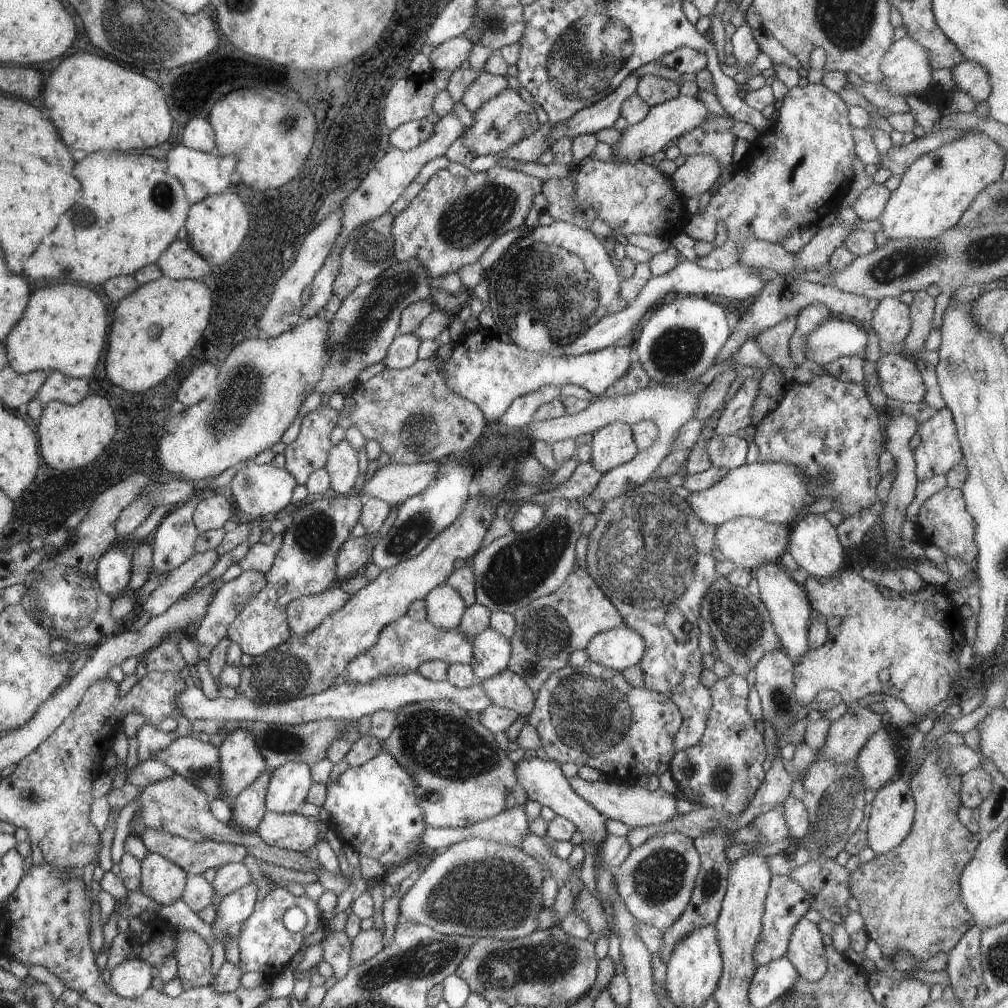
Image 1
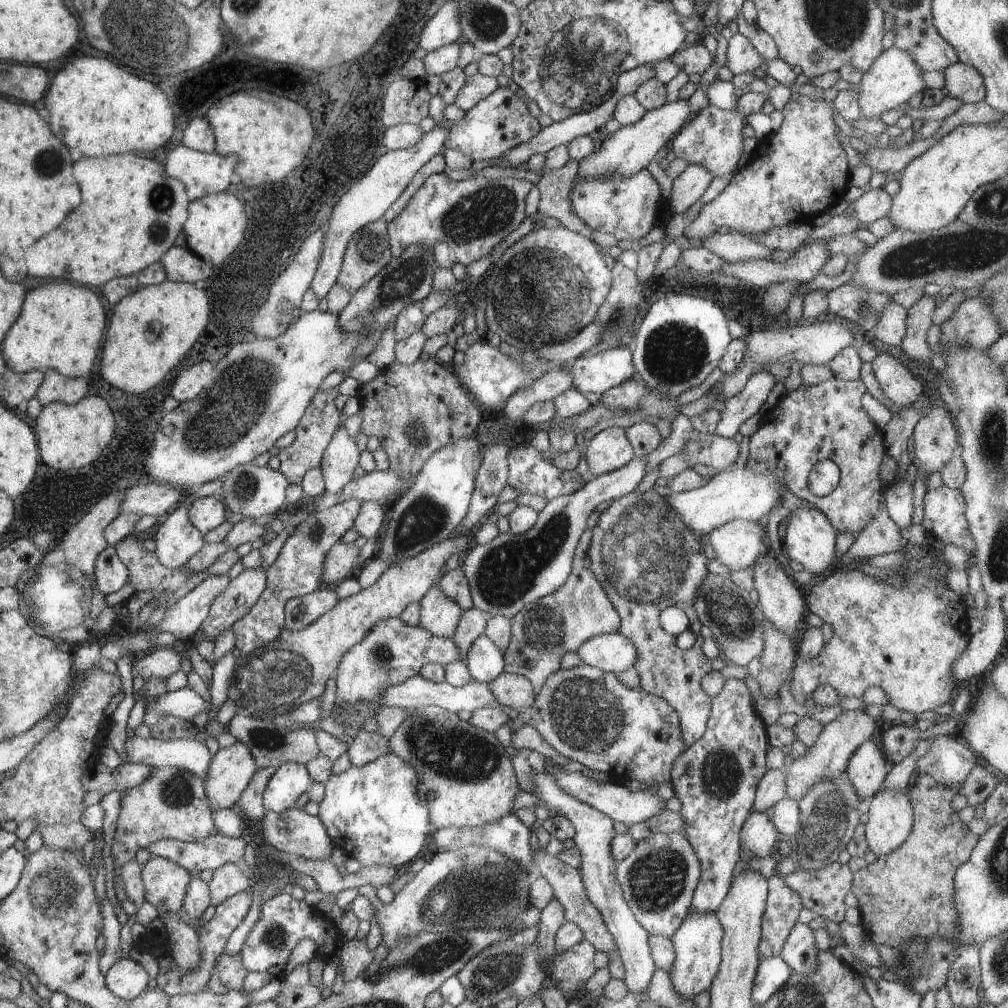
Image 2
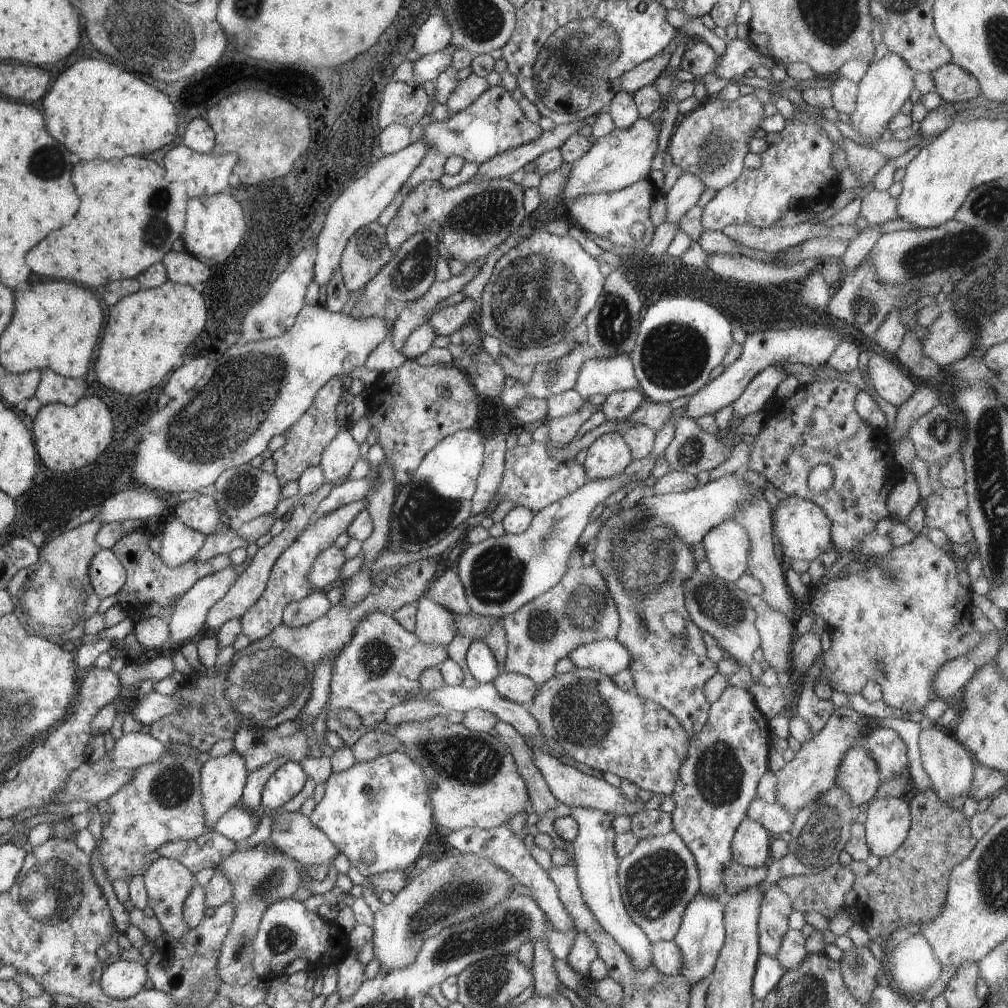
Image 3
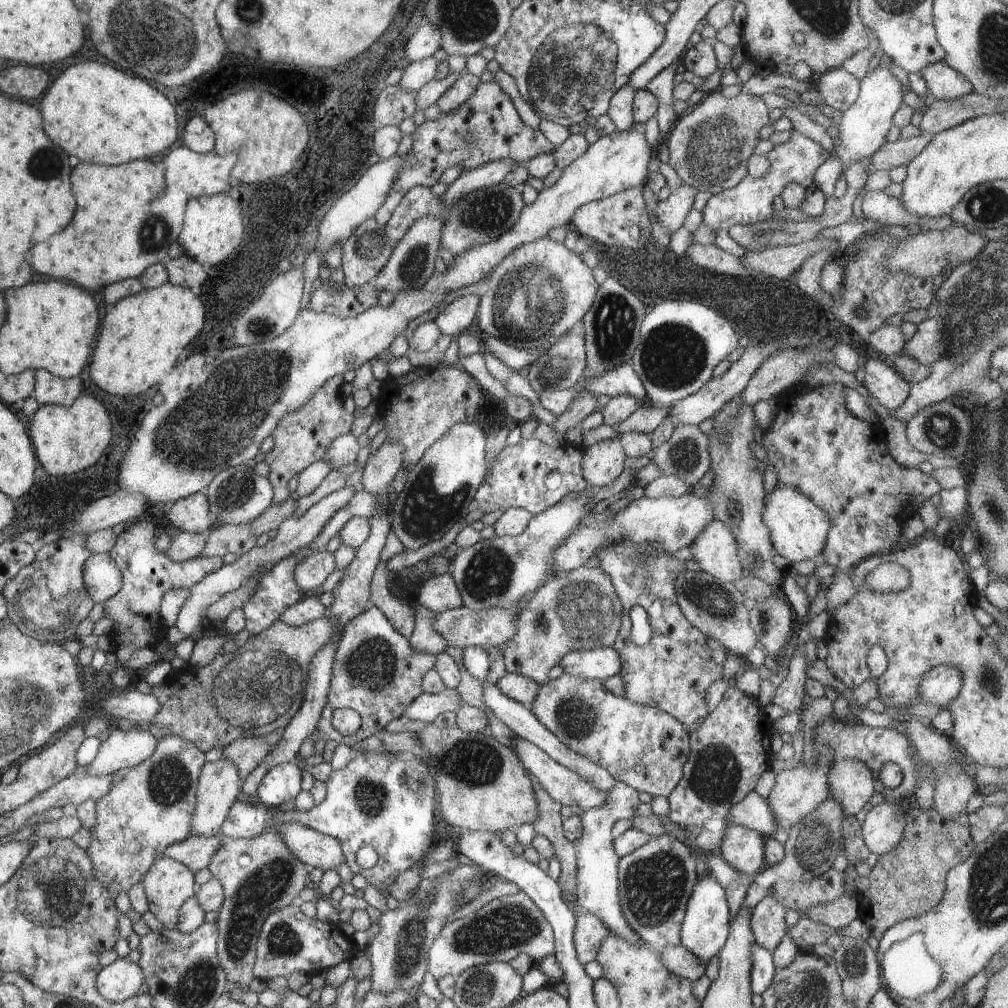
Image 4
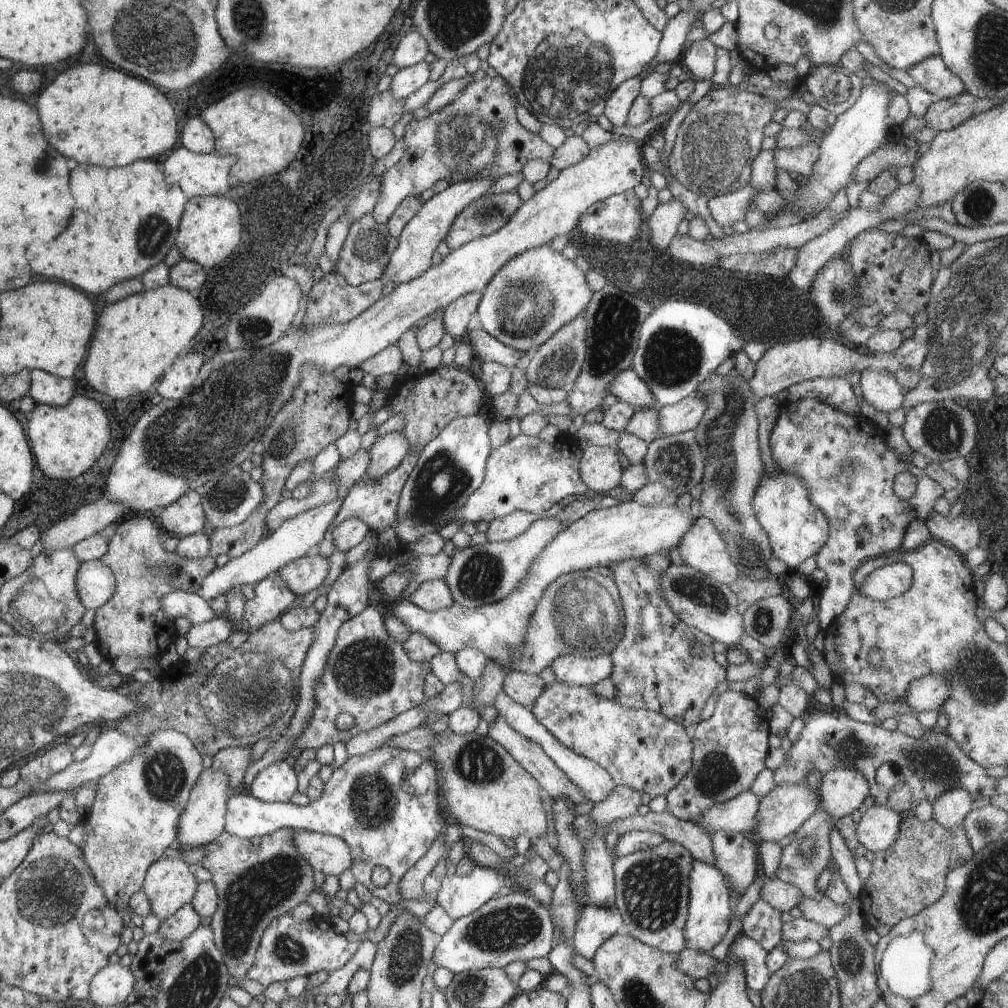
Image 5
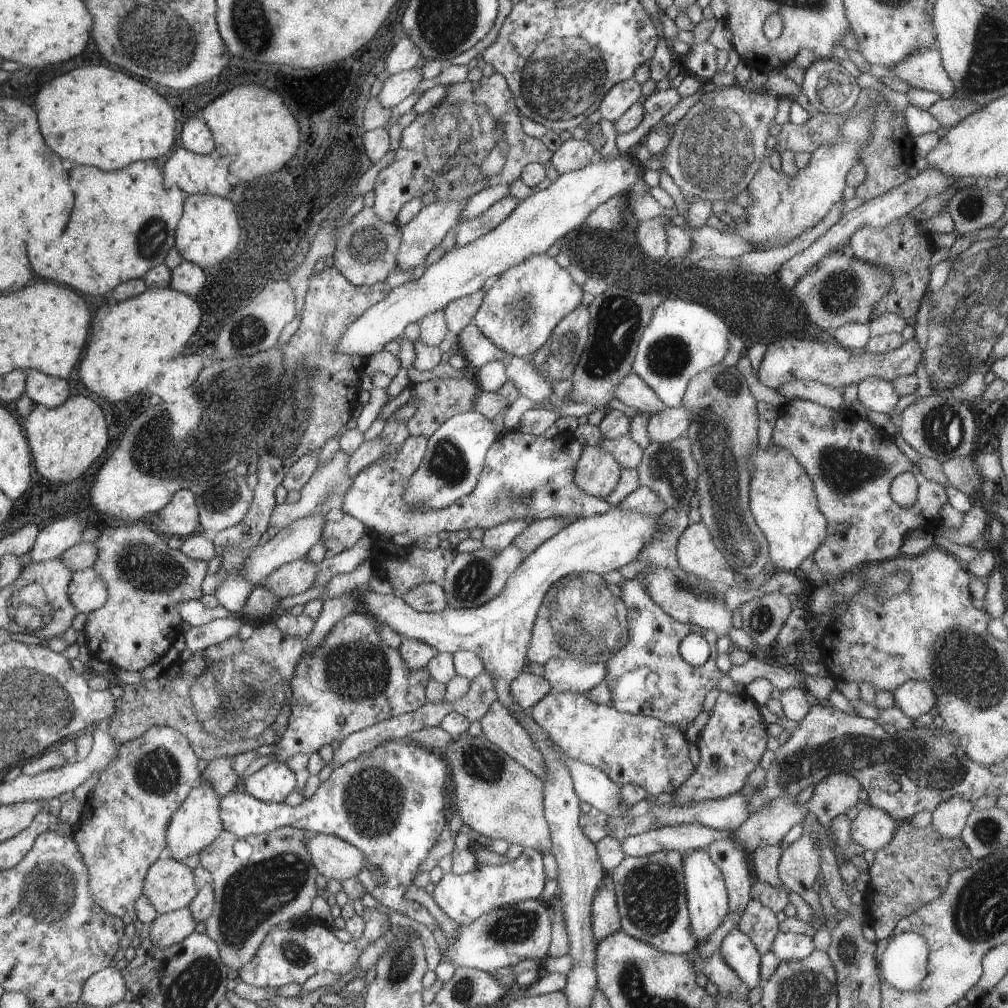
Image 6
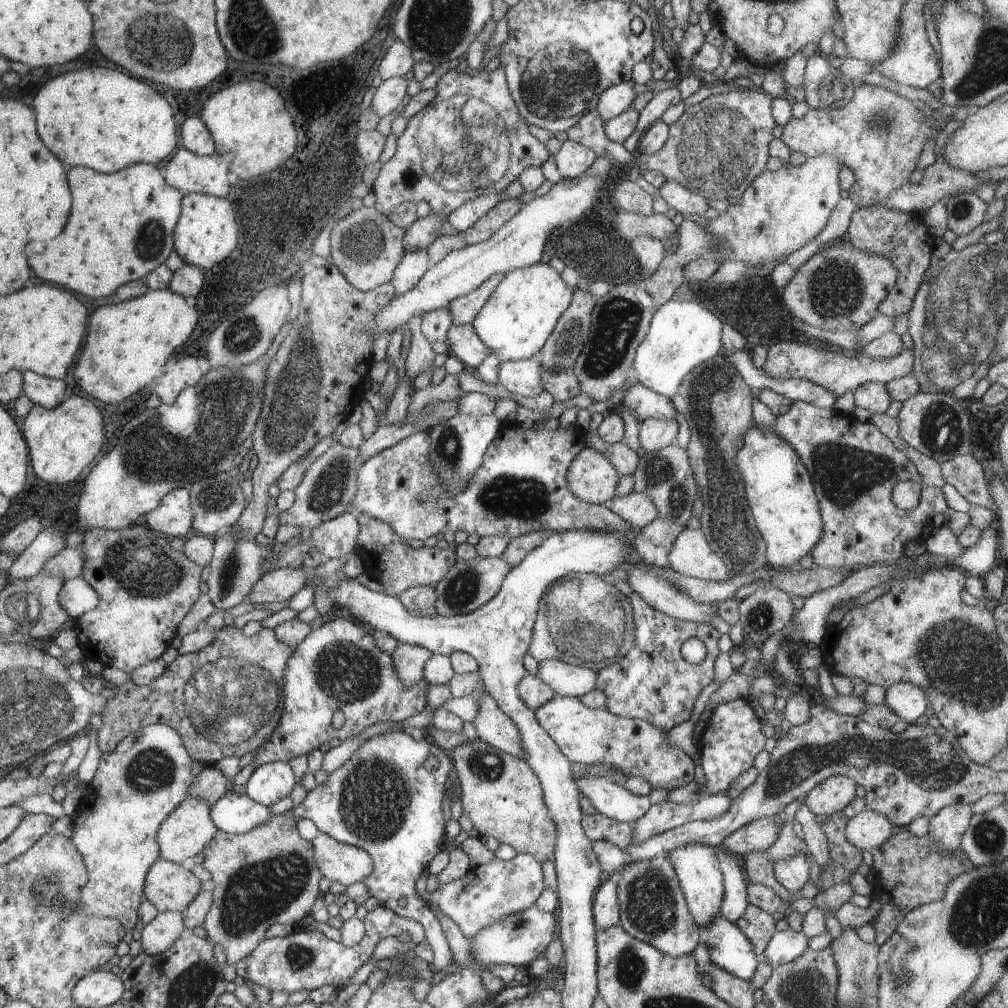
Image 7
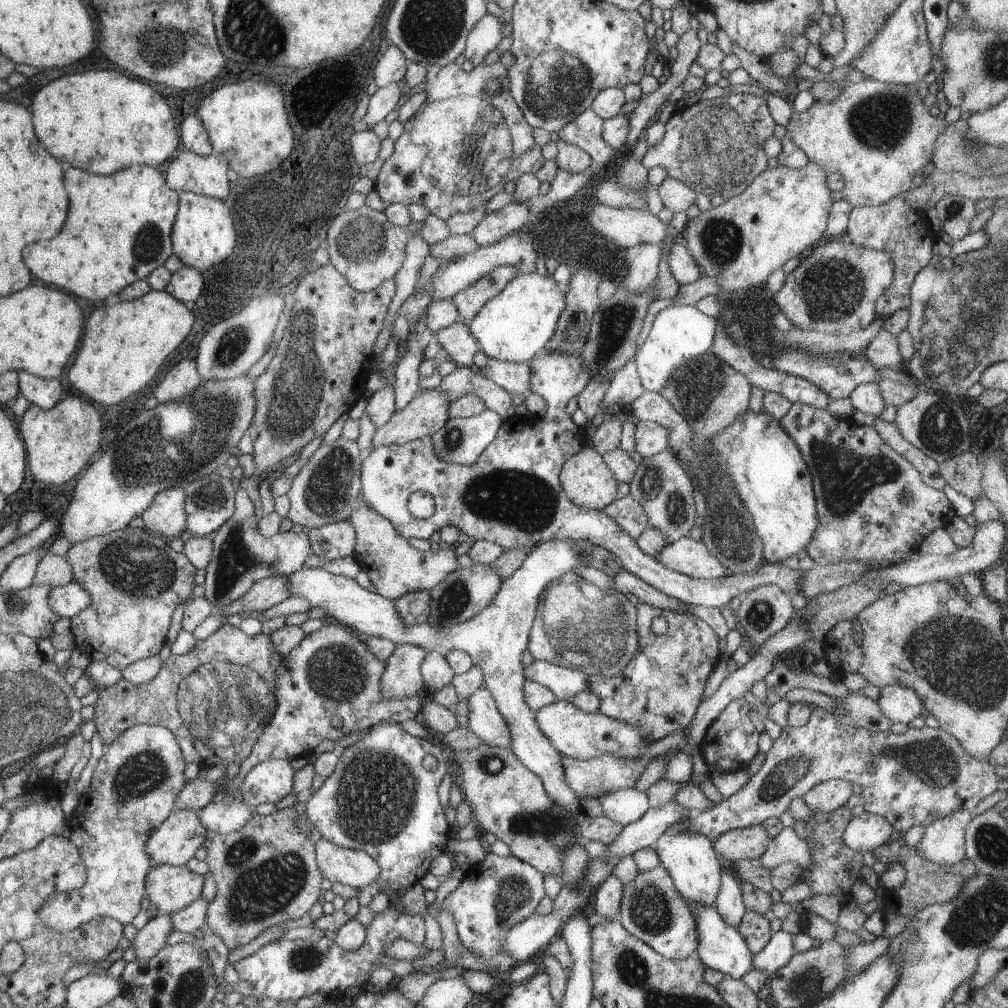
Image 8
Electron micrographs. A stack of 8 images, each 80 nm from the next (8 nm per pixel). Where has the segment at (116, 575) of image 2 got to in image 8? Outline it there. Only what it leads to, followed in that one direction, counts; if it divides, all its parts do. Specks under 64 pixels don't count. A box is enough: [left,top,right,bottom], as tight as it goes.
[48,581,92,619]

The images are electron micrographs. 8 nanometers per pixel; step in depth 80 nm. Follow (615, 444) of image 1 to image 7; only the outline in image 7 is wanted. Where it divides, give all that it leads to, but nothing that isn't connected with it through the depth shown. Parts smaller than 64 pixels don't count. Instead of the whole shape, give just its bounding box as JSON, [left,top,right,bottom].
[568,446,619,505]

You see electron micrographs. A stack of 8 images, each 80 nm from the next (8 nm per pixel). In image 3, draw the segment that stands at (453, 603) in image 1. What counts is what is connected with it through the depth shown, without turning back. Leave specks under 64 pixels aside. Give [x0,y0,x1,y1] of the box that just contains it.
[414,596,454,647]

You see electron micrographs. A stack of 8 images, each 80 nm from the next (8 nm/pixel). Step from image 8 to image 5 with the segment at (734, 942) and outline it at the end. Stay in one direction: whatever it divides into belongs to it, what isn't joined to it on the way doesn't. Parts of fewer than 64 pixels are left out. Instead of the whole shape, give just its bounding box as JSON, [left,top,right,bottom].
[732,936,771,992]

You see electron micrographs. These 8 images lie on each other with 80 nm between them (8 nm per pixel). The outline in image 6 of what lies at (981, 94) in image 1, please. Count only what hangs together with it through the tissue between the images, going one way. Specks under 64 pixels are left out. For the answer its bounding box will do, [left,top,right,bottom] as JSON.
[890,46,956,99]

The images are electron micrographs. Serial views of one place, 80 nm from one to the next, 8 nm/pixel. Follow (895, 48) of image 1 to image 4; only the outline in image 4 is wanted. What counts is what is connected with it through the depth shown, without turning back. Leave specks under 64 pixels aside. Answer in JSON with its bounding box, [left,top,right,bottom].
[834,64,902,171]

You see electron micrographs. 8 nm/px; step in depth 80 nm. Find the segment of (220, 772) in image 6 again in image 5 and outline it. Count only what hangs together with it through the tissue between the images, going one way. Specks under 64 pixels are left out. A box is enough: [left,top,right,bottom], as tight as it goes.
[213,746,252,792]

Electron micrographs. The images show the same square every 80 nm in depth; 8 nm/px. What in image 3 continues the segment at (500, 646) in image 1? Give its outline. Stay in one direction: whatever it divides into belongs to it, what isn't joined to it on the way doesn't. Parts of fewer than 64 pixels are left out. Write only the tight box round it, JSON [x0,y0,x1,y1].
[466,640,500,683]

